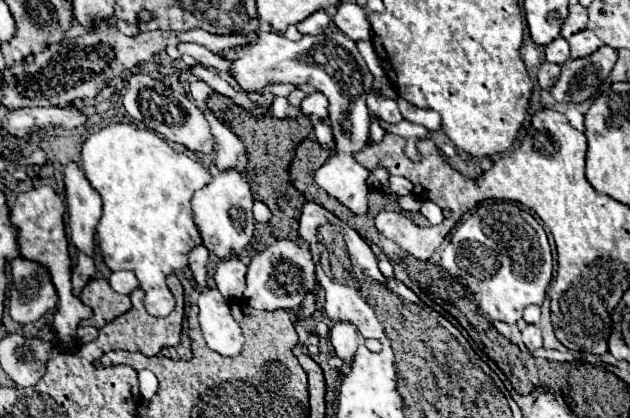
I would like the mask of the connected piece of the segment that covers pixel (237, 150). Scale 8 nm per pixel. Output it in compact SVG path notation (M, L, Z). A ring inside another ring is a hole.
M199 106L199 110L207 118L207 122L211 126L211 134L213 134L213 138L217 142L217 150L215 150L217 168L219 170L227 170L227 168L239 166L241 164L241 156L245 152L243 142L225 124L221 124L207 106Z

